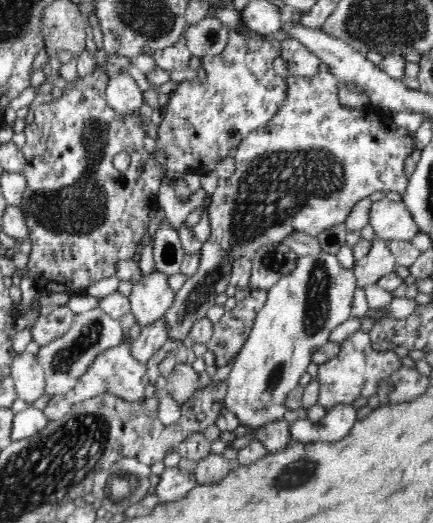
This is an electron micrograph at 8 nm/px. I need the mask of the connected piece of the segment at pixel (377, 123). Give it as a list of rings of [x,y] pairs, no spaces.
[[[322,63],[320,69],[321,72],[317,76],[311,78],[304,76],[286,77],[288,91],[285,101],[283,101],[282,108],[279,109],[279,113],[275,115],[274,120],[270,121],[269,124],[264,125],[262,128],[255,129],[254,132],[249,133],[247,137],[239,141],[234,157],[236,170],[227,180],[220,178],[216,190],[211,194],[211,203],[207,210],[211,222],[211,234],[207,241],[202,243],[202,248],[199,251],[200,264],[198,265],[197,273],[189,277],[179,288],[179,291],[175,292],[174,302],[162,318],[164,321],[166,339],[171,339],[175,345],[182,345],[183,341],[187,339],[195,321],[199,321],[201,318],[206,317],[207,310],[215,303],[217,295],[223,293],[225,289],[227,289],[227,286],[230,284],[232,261],[237,256],[245,254],[245,256],[252,257],[258,247],[269,242],[281,242],[293,231],[302,232],[315,237],[318,233],[321,233],[325,229],[329,229],[329,227],[333,227],[333,225],[344,223],[353,205],[362,197],[367,197],[375,191],[396,191],[400,195],[403,195],[406,190],[408,180],[404,173],[404,165],[405,161],[407,161],[407,157],[416,149],[415,136],[413,133],[409,132],[408,129],[401,128],[400,125],[392,123],[384,113],[375,112],[373,114],[367,114],[366,112],[363,113],[363,111],[357,111],[357,109],[350,109],[349,107],[341,105],[337,95],[337,84],[339,80],[330,73],[327,65]]]

